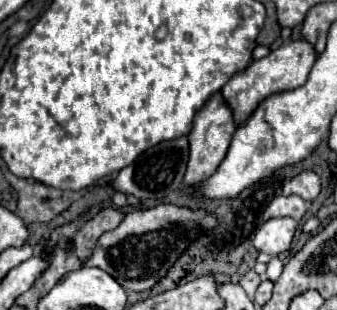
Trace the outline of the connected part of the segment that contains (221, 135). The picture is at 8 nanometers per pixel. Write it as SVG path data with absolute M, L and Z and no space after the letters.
M213 94L205 106L197 112L197 116L193 118L193 128L189 132L189 144L191 144L191 156L189 156L189 166L187 166L187 174L183 180L183 186L189 188L201 180L207 180L221 164L221 160L227 154L227 148L231 144L231 136L237 130L237 124L233 120L233 112L229 108L229 104L225 102L223 94Z

